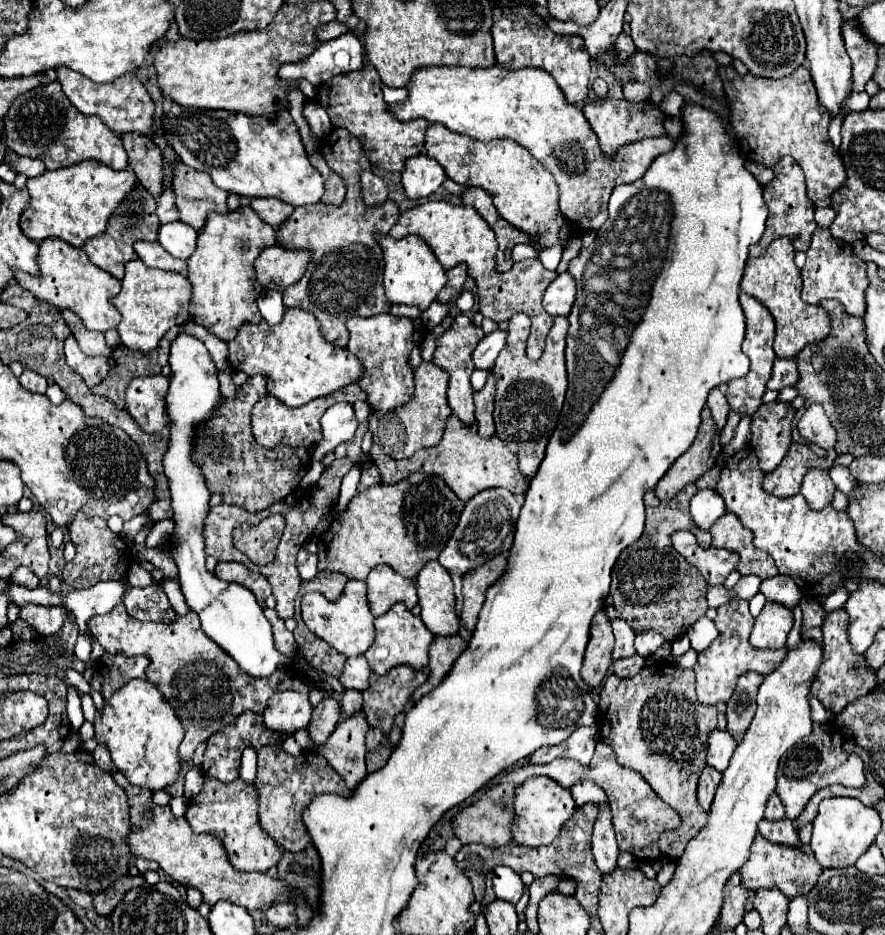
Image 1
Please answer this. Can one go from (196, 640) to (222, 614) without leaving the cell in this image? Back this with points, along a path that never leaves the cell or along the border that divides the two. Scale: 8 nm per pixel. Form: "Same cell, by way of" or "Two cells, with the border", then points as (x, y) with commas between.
Two cells, with the border (190, 611), (198, 614), (203, 632), (237, 662), (242, 672), (258, 679), (277, 673)

